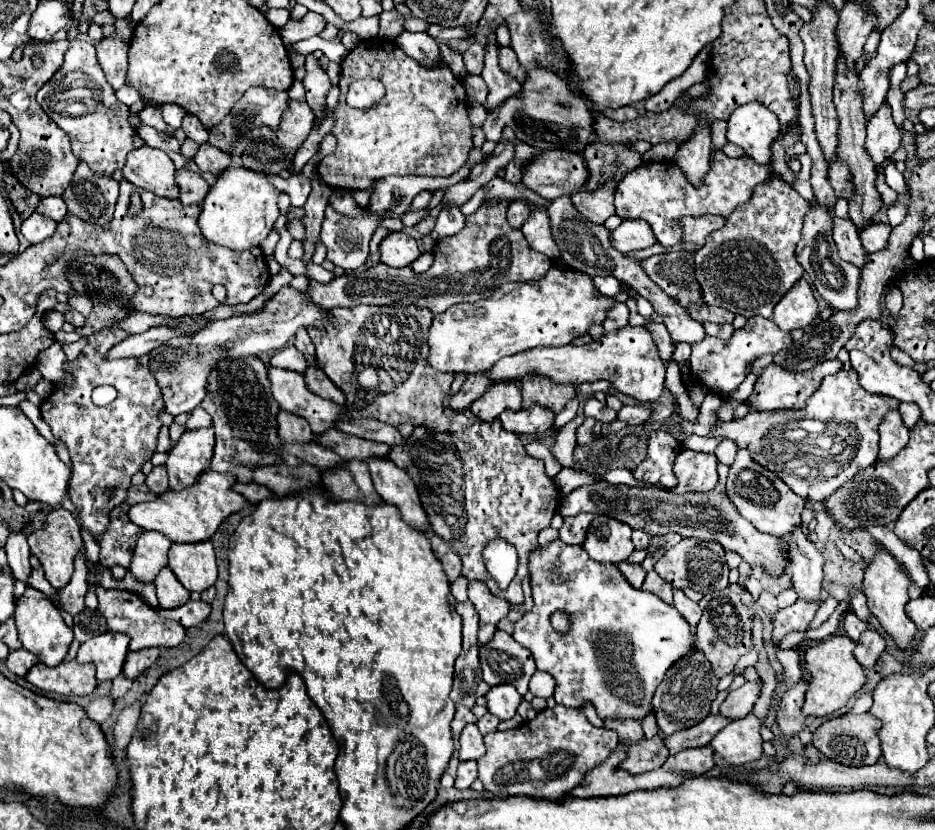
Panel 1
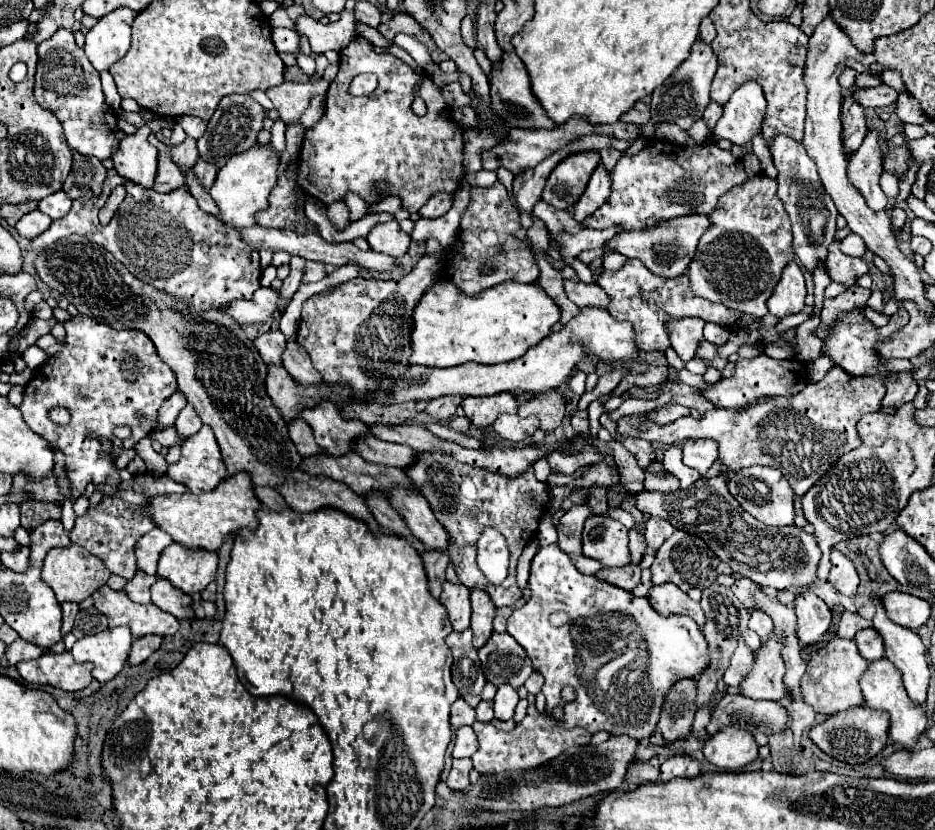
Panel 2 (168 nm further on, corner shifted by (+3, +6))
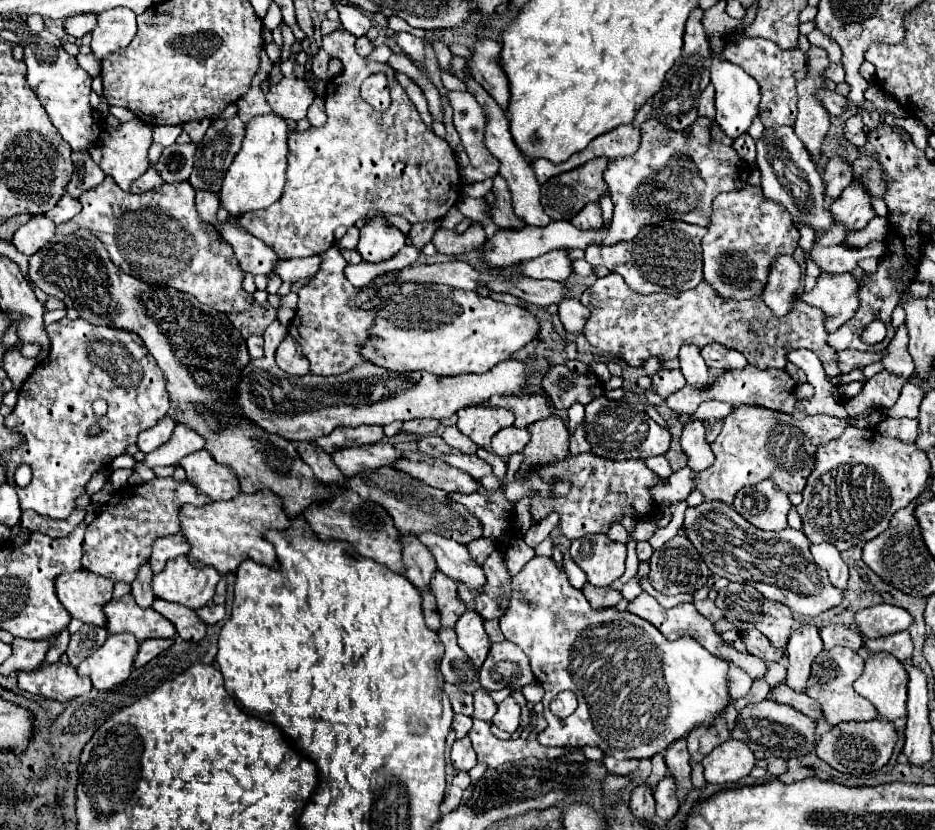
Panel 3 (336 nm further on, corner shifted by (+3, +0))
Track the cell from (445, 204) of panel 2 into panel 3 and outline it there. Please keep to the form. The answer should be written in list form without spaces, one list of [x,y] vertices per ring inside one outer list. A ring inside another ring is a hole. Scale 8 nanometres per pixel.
[[[415,223],[411,225],[411,231],[407,237],[411,245],[421,251],[423,245],[427,245],[433,239],[433,233],[435,233],[435,223]]]

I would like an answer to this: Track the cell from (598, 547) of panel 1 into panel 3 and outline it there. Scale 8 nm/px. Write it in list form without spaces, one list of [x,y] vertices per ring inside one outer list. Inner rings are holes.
[[[589,535],[571,543],[571,559],[585,571],[587,583],[609,587],[625,573],[627,549],[621,543],[611,543],[607,535]]]

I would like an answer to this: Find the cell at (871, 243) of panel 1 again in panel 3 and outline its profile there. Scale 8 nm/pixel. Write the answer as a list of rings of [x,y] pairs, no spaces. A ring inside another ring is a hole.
[[[871,241],[869,245],[861,249],[845,249],[843,245],[837,247],[817,247],[813,245],[809,251],[809,257],[817,263],[821,273],[827,275],[839,275],[839,273],[849,273],[851,269],[857,267],[857,261],[867,259],[867,257],[881,257],[885,253],[885,243],[883,241]]]

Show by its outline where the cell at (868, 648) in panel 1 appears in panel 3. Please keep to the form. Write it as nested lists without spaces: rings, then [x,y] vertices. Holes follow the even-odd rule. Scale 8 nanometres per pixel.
[[[907,631],[893,633],[893,635],[887,635],[887,637],[879,637],[879,639],[867,639],[865,647],[871,653],[887,651],[887,653],[895,655],[901,663],[911,659],[911,651],[913,651],[913,643],[911,643],[911,637],[909,637]]]

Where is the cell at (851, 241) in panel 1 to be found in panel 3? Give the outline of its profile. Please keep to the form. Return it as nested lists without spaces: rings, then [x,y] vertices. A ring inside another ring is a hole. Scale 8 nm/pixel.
[[[819,275],[815,287],[811,291],[801,291],[799,299],[807,305],[819,307],[825,313],[825,329],[827,333],[835,333],[845,321],[853,317],[859,307],[857,301],[859,281],[849,275]]]

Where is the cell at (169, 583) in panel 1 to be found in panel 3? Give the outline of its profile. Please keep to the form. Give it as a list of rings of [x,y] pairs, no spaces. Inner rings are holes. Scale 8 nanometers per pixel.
[[[155,599],[155,603],[151,605],[157,613],[161,613],[165,619],[169,619],[175,629],[177,635],[185,641],[201,641],[207,633],[205,623],[197,617],[197,613],[185,605],[177,605],[177,603],[169,603],[163,599]]]

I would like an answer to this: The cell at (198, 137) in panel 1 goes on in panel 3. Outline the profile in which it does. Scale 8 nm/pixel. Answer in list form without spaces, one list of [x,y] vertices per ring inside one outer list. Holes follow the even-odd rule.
[[[211,119],[205,121],[189,121],[183,125],[183,131],[193,139],[193,143],[199,143],[207,131],[207,127],[211,125]]]

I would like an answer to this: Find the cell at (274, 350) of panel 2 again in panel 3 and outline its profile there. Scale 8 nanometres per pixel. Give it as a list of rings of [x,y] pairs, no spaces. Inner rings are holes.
[[[251,335],[251,337],[247,337],[247,349],[249,349],[251,359],[259,359],[259,357],[263,357],[263,337],[259,337],[259,335]]]

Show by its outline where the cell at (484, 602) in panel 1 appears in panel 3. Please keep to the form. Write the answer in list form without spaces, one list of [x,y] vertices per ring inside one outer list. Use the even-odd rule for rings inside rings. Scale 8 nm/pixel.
[[[465,611],[455,625],[455,631],[457,631],[459,647],[469,655],[473,665],[477,669],[481,669],[481,665],[489,653],[489,647],[491,647],[489,637],[483,629],[483,619],[473,611]]]

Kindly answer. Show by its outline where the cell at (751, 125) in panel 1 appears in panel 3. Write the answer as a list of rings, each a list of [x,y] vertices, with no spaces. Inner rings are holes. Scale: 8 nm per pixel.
[[[709,33],[707,39],[709,39],[709,45],[711,45],[711,55],[713,55],[713,63],[711,63],[711,83],[715,85],[715,109],[717,109],[715,121],[721,125],[721,129],[729,137],[737,139],[739,135],[743,135],[751,127],[753,117],[757,117],[757,113],[759,113],[759,99],[761,99],[759,85],[741,67],[733,65],[733,63],[729,63],[725,59],[721,59],[723,47],[727,43],[727,37],[725,35],[721,35],[721,33]]]

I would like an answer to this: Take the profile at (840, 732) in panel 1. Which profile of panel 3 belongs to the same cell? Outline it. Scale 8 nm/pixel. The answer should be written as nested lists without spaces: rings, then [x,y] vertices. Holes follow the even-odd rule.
[[[879,717],[867,723],[843,723],[833,727],[829,733],[821,735],[815,751],[819,759],[823,759],[833,769],[841,773],[851,773],[851,775],[863,775],[863,773],[879,771],[883,765],[889,763],[897,739],[899,737],[897,737],[895,725]]]

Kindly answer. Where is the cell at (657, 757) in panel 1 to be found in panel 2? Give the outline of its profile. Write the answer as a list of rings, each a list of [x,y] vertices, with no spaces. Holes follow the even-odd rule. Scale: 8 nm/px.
[[[651,757],[647,761],[639,761],[639,759],[631,761],[627,767],[625,781],[627,781],[627,789],[635,789],[645,781],[657,783],[659,781],[659,757]]]

